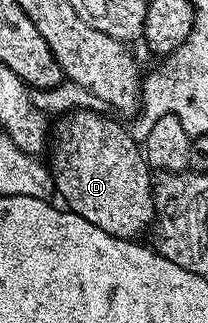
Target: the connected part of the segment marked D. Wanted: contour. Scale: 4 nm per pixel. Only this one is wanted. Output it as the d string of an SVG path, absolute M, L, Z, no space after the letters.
M75 110L69 112L65 117L59 118L56 123L56 139L58 135L58 148L54 152L49 152L50 159L48 158L48 166L51 175L54 176L54 189L57 198L60 200L69 210L74 211L80 217L84 217L84 221L92 221L92 225L96 225L96 229L104 229L104 233L112 233L112 237L120 237L121 239L137 240L141 231L149 232L151 230L154 221L154 189L155 184L150 183L150 176L152 176L152 170L149 164L146 162L146 157L143 148L140 146L139 140L135 139L129 130L124 126L121 127L114 119L109 119L106 115L101 115L101 110Z

